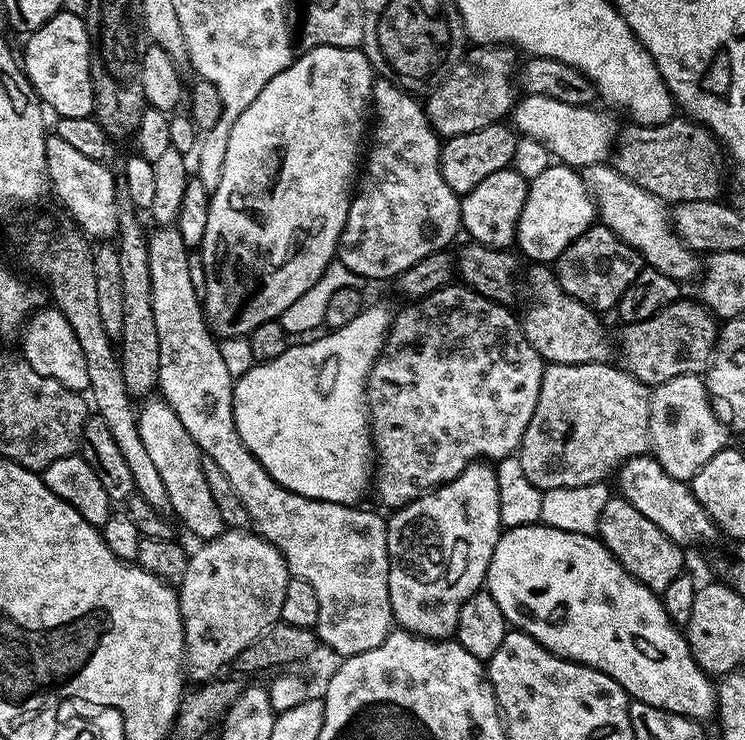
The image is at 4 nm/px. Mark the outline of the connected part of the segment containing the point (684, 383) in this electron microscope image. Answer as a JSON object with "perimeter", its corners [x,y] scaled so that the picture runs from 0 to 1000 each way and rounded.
{"perimeter":[[[938,507],[899,511],[899,516],[879,520],[874,532],[870,582],[874,615],[879,616],[889,635],[894,635],[902,649],[926,651],[937,635],[942,635],[942,630],[958,619],[958,614],[979,604],[979,574],[958,550],[956,536],[950,534],[950,520]]]}

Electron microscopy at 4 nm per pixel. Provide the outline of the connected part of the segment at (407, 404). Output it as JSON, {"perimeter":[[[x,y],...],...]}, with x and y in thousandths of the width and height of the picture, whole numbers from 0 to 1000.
{"perimeter":[[[603,386],[579,395],[569,404],[549,409],[549,416],[542,416],[530,423],[525,443],[515,457],[515,474],[502,489],[502,495],[494,507],[491,534],[494,536],[494,559],[499,574],[499,604],[502,607],[502,665],[521,689],[542,686],[553,676],[592,654],[603,654],[609,646],[615,646],[634,627],[640,623],[667,624],[677,622],[682,615],[697,607],[701,592],[706,586],[706,576],[711,576],[711,565],[717,559],[717,549],[722,543],[722,532],[728,522],[728,505],[733,489],[711,468],[711,462],[703,455],[703,445],[699,434],[693,432],[682,423],[683,418],[664,405],[655,405],[644,400],[627,386]]]}

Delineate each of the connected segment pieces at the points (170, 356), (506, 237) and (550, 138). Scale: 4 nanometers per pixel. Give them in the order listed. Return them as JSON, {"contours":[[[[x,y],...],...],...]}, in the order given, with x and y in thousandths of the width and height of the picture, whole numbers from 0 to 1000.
{"contours":[[[[215,305],[208,311],[211,314],[205,312],[199,320],[199,342],[207,436],[212,441],[215,469],[213,534],[234,554],[234,559],[239,559],[244,576],[250,576],[250,586],[260,592],[270,612],[278,620],[293,624],[309,657],[314,657],[314,668],[325,673],[325,684],[330,684],[337,712],[381,750],[388,774],[396,782],[409,784],[421,792],[427,807],[427,841],[421,853],[428,869],[452,881],[456,889],[479,886],[491,878],[502,878],[502,873],[513,873],[529,849],[521,796],[521,703],[505,692],[493,692],[489,684],[468,684],[395,668],[380,659],[357,636],[352,624],[341,619],[317,580],[311,553],[314,509],[298,491],[295,468],[275,428],[266,386],[255,376],[255,338],[244,327],[244,316],[235,307]]],[[[687,226],[656,235],[636,257],[621,261],[617,272],[617,301],[621,312],[630,314],[632,323],[655,335],[686,336],[693,330],[693,307],[701,289],[701,278],[706,278],[709,245],[701,241]]],[[[705,128],[694,134],[685,153],[685,168],[698,184],[722,186],[750,220],[774,230],[812,220],[830,182],[830,166],[819,153],[804,151],[800,143],[765,143],[749,138],[749,132],[732,130]]]]}

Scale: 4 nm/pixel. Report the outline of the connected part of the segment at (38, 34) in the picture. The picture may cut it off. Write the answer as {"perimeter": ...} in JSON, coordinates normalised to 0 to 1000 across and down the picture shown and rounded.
{"perimeter":[[[82,14],[68,22],[62,31],[36,50],[38,61],[30,70],[30,96],[43,114],[43,120],[66,147],[75,150],[77,158],[115,159],[123,157],[126,138],[126,116],[123,115],[123,58],[118,50],[118,35],[111,20]]]}

